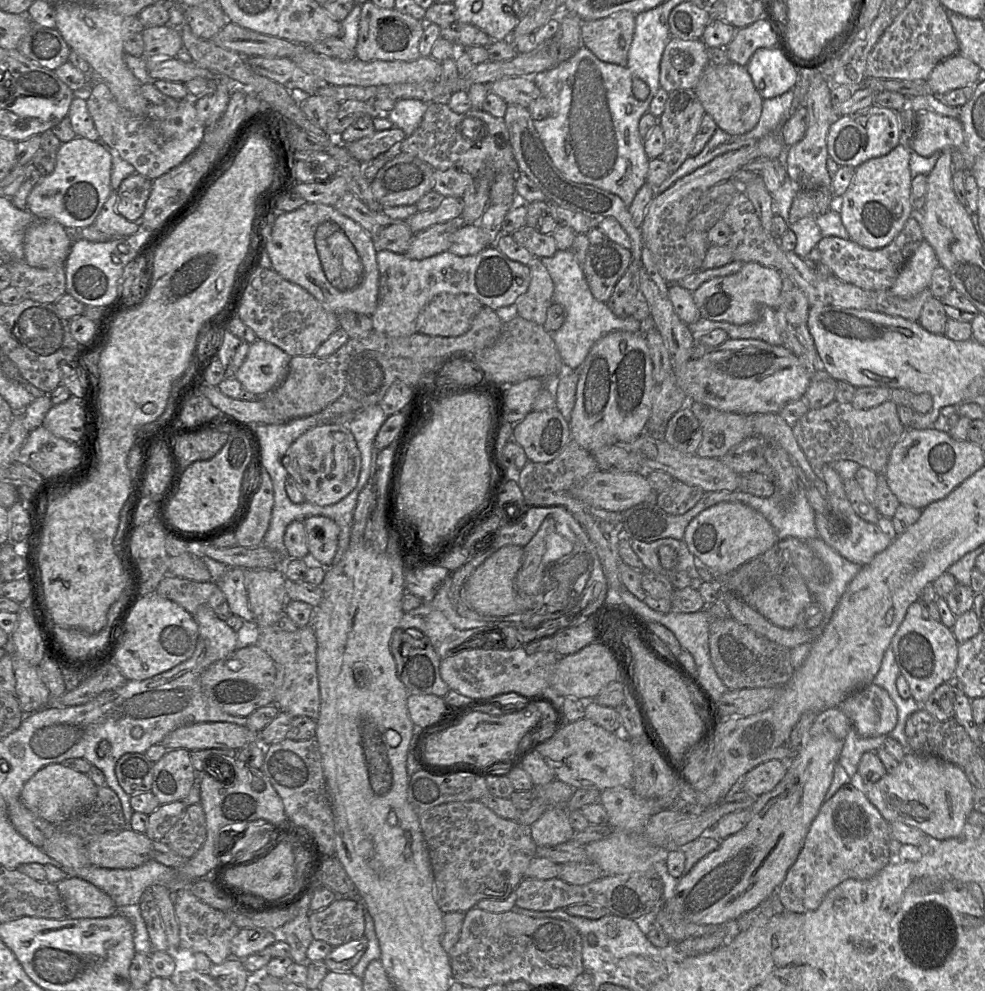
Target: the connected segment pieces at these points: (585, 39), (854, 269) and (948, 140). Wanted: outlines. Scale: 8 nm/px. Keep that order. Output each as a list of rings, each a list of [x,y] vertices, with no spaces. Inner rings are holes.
[[[620,11],[611,16],[582,22],[582,43],[600,60],[626,65],[634,30],[636,14]]]
[[[911,216],[901,232],[887,246],[880,249],[867,249],[851,239],[823,237],[817,248],[821,254],[821,263],[838,279],[867,291],[890,290],[902,268],[924,241],[918,216]]]
[[[933,112],[917,113],[911,152],[930,157],[937,151],[957,150],[963,143],[964,131],[959,119]]]

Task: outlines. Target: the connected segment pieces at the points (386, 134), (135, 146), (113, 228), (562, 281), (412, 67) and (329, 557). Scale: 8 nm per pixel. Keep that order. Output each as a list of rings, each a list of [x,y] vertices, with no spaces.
[[[397,127],[375,131],[371,136],[357,141],[342,143],[349,154],[360,163],[368,163],[378,155],[388,151],[394,144],[404,141],[405,133]]]
[[[95,81],[85,94],[87,108],[99,137],[117,150],[137,173],[155,180],[182,163],[200,145],[206,127],[197,116],[194,99],[179,100],[176,108],[149,104],[143,115],[135,115],[120,106],[108,86]]]
[[[112,190],[93,224],[98,230],[111,237],[129,237],[139,230],[139,225],[117,213],[116,202],[117,191]]]
[[[557,250],[553,256],[543,257],[541,261],[553,281],[552,302],[560,304],[565,311],[564,323],[552,333],[552,337],[566,370],[579,370],[592,346],[606,334],[617,330],[632,333],[640,331],[641,321],[633,317],[616,316],[605,302],[593,296],[582,265],[571,250]]]
[[[312,50],[306,53],[297,55],[291,59],[304,72],[321,78],[326,83],[336,86],[378,86],[397,83],[409,82],[423,82],[429,80],[436,80],[439,78],[441,72],[441,62],[429,57],[420,57],[412,62],[405,61],[379,61],[374,60],[370,62],[361,61],[354,57],[351,60],[343,61],[337,58],[331,58],[323,54],[318,54]]]
[[[325,516],[308,517],[303,522],[311,562],[325,568],[331,567],[338,547],[338,525]]]

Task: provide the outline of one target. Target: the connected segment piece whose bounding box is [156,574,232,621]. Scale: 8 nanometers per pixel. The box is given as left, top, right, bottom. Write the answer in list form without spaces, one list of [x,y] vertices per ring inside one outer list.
[[[167,574],[158,585],[156,593],[176,602],[192,615],[202,605],[209,605],[223,621],[232,615],[226,596],[218,584],[211,580],[197,582]]]

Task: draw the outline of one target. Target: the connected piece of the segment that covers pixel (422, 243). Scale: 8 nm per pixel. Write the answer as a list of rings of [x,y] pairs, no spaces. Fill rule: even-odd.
[[[460,217],[445,223],[435,224],[414,234],[405,255],[411,259],[422,260],[448,251],[451,236],[464,224]]]

